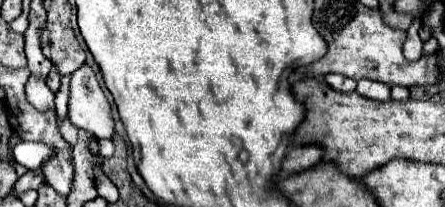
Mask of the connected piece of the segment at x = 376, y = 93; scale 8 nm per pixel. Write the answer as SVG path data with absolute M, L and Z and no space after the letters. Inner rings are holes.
M359 80L357 82L357 92L371 98L371 100L387 100L389 98L389 86L383 82L373 82L373 80Z

